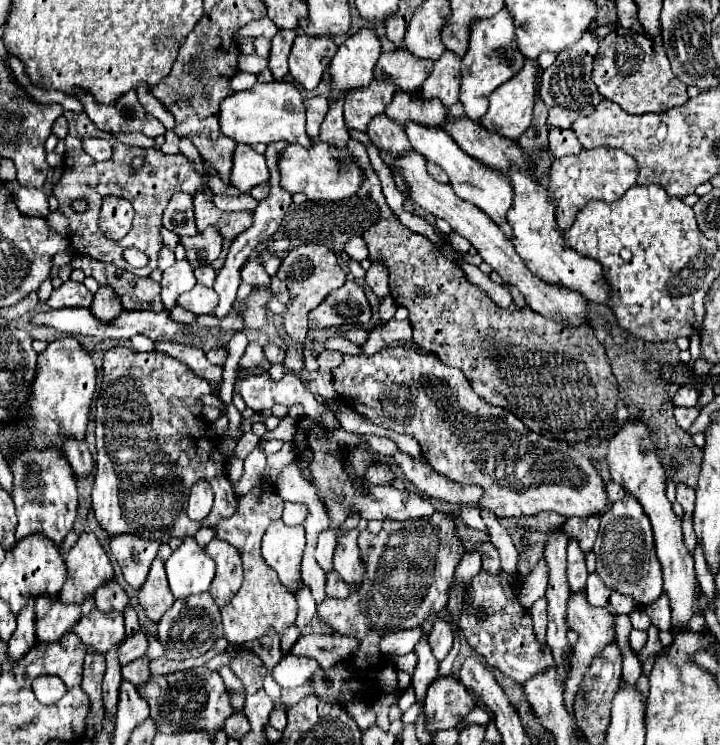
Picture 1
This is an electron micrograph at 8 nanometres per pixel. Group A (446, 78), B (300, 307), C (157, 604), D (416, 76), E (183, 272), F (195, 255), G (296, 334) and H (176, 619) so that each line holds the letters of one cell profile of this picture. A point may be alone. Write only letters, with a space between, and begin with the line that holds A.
A
B G
C
D
E
F
H

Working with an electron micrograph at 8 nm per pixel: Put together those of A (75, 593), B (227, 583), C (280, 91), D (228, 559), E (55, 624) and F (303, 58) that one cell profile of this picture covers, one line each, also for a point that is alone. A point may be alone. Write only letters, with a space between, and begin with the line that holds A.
A
B D
C
E
F

